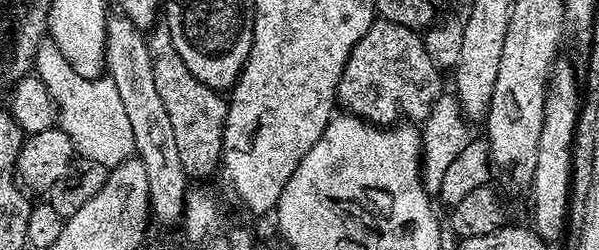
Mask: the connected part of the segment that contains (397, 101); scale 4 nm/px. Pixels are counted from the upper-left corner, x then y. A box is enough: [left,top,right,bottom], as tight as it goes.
[337,20,443,128]

